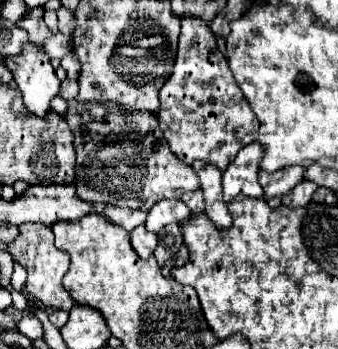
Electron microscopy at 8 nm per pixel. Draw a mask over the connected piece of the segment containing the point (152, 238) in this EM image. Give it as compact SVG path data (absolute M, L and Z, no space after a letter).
M138 226L130 232L130 242L132 242L132 248L136 250L136 254L146 260L154 254L156 246L158 246L158 238L154 232L148 232L144 226Z

